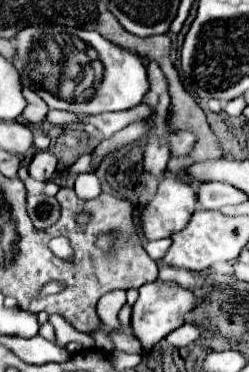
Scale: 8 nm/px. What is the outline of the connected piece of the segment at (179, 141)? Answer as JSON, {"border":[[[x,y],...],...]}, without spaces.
{"border":[[[169,132],[167,146],[173,156],[187,156],[195,146],[195,134],[191,132]]]}

